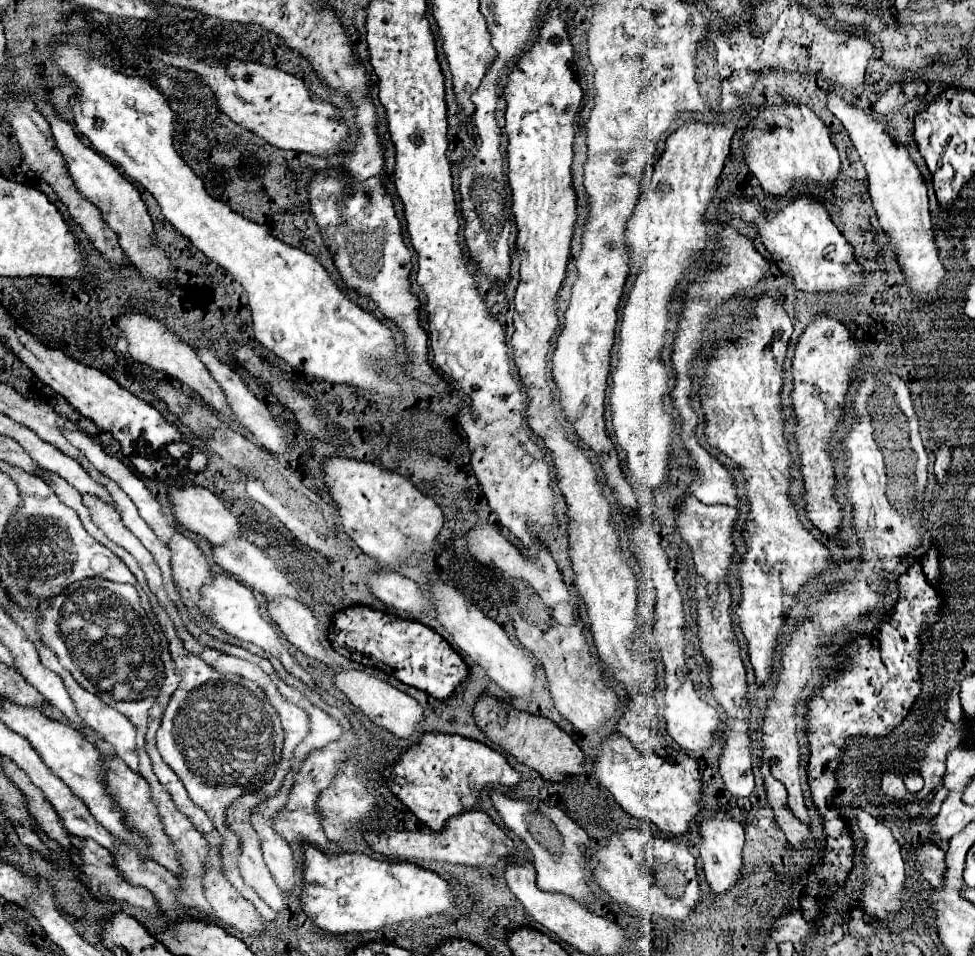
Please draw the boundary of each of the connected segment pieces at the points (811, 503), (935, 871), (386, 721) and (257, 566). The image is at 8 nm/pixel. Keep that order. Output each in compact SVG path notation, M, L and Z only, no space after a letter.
M825 314L813 316L805 330L801 332L795 356L793 356L793 392L791 392L791 406L797 418L795 426L795 440L797 450L801 454L801 478L803 478L803 500L805 500L805 514L811 524L825 532L837 534L837 526L841 520L841 506L833 496L833 460L829 456L829 440L833 430L843 418L843 398L847 394L851 382L853 366L863 358L867 352L865 342L855 340L849 330Z
M925 843L915 850L917 862L921 864L923 878L933 886L942 886L945 875L945 852L934 843Z
M341 670L333 676L333 684L337 690L341 690L353 706L357 706L373 724L393 732L399 738L407 738L413 734L413 730L417 728L417 724L423 720L423 708L421 704L411 698L409 694L393 688L389 682L379 680L367 672L361 670Z
M241 538L241 540L229 540L229 544L225 544L225 546L213 546L213 562L219 564L227 574L231 574L237 580L241 580L243 584L247 584L253 590L265 594L267 598L275 598L275 596L285 594L285 596L291 596L291 598L303 602L303 598L299 596L299 592L293 590L291 582L275 568L275 564L257 546L253 546L245 538Z

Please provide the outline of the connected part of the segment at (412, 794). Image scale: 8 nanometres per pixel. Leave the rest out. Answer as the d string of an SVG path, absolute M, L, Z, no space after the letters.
M425 732L397 762L385 768L385 786L405 804L421 822L439 832L455 814L473 810L477 794L491 784L517 786L521 776L507 764L505 756L495 752L483 742L451 736L441 732Z

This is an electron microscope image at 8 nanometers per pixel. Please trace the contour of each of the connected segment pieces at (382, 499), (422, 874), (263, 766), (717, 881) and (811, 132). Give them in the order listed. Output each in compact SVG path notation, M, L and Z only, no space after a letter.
M343 456L325 458L321 472L323 484L339 508L339 518L345 532L379 564L397 568L399 560L423 556L433 548L435 536L443 526L443 512L407 478L379 468L373 462L361 462Z
M311 844L303 848L301 910L327 932L369 932L405 920L443 914L455 906L449 884L417 864L375 860L365 854L325 854Z
M151 592L149 604L153 606L161 630L169 640L169 652L175 662L177 674L181 676L181 682L173 692L157 730L157 750L183 782L193 804L205 810L213 820L217 832L221 832L223 846L219 858L223 862L225 878L241 892L243 898L253 902L253 906L265 920L275 920L277 914L257 896L257 892L253 892L253 888L249 888L241 880L235 866L239 856L239 840L225 826L223 816L225 808L237 796L255 792L259 790L259 786L271 782L283 750L283 728L279 716L255 682L249 682L235 674L219 674L203 660L189 654L183 648L167 612L157 604L157 598Z
M717 808L717 812L711 818L699 820L697 822L697 830L701 834L701 844L699 844L699 858L703 862L703 872L707 882L711 884L711 888L715 892L727 892L737 880L739 880L739 872L743 868L743 860L741 860L741 852L743 852L743 826L729 816L729 812L725 808Z
M779 96L765 100L763 112L769 114L759 114L741 134L745 160L763 190L769 194L785 194L791 188L791 180L797 178L813 178L827 188L837 178L841 162L823 120L805 104L785 102Z

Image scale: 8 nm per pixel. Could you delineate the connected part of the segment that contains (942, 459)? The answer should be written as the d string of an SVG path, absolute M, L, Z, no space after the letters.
M941 446L939 452L937 452L937 460L935 460L935 476L937 476L941 482L945 482L945 478L947 478L947 466L949 466L949 462L951 462L949 454L951 454L951 452L949 452L947 446Z

